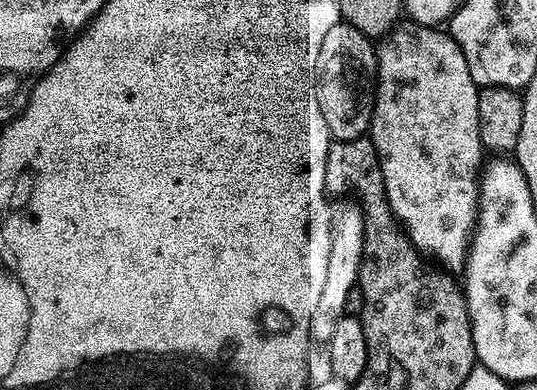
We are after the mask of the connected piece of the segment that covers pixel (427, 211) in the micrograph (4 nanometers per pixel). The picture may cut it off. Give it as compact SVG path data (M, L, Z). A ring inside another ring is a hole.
M411 19L397 24L396 28L379 42L376 49L376 61L376 94L372 111L370 140L376 149L376 158L380 161L388 205L392 208L393 215L400 222L403 232L407 234L408 240L411 241L417 252L425 258L433 257L441 265L439 268L445 274L463 274L468 264L468 248L472 244L473 234L476 232L477 214L480 212L482 166L486 161L486 150L479 139L478 99L480 89L474 83L474 79L470 75L470 67L466 67L466 59L451 33L440 27L419 25Z

